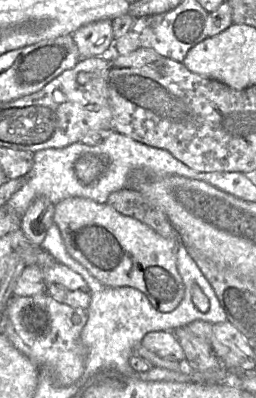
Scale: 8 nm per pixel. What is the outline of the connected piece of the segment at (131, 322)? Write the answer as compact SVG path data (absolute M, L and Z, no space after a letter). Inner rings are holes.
M53 223L47 230L41 247L49 252L57 262L66 265L80 274L86 281L91 292L91 302L87 309L88 319L81 332L81 340L87 349L83 380L101 368L111 368L127 377L138 377L143 381L188 382L187 374L174 371L164 371L159 368L150 368L144 372L136 372L129 365L129 358L143 337L152 331L170 331L188 325L196 320L207 321L211 324L227 321L226 313L221 306L214 289L204 276L200 268L188 253L188 249L178 244L176 248L177 268L182 278L185 294L180 304L171 312L160 312L155 309L145 294L129 286L108 287L97 280L82 264L69 255L63 242L58 226ZM196 284L208 298L209 309L200 311L193 302L192 288Z

